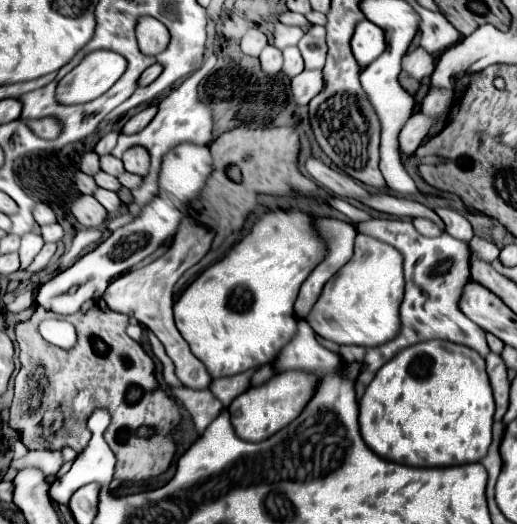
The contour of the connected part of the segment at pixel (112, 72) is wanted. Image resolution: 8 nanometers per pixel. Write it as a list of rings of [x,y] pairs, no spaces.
[[[114,51],[88,53],[56,87],[56,101],[62,105],[88,103],[106,93],[126,71],[126,59]]]

